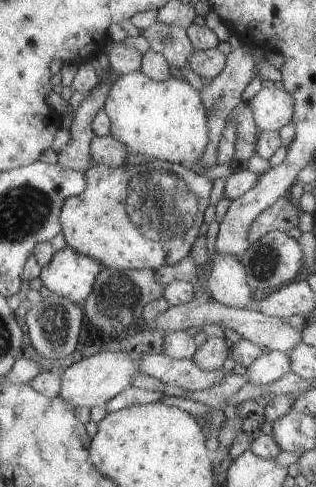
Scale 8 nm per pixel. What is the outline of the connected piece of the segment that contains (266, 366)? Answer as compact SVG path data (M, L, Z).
M271 350L269 354L263 353L246 368L249 382L257 386L267 386L290 372L292 372L291 355L280 350Z

